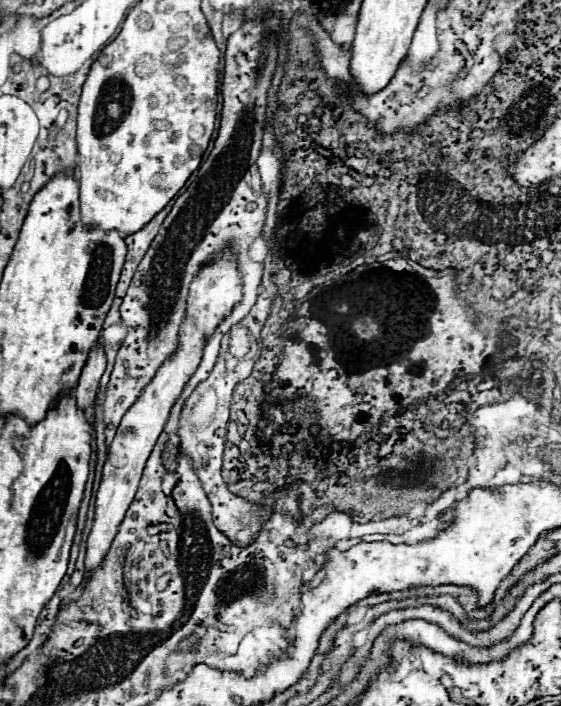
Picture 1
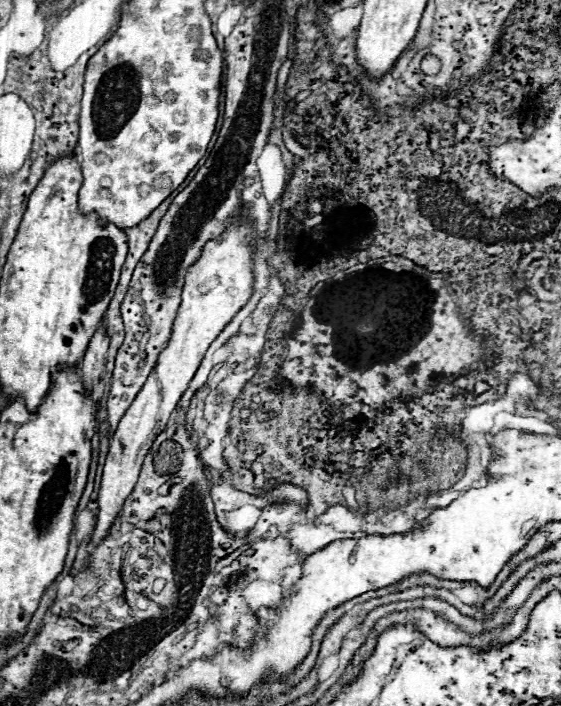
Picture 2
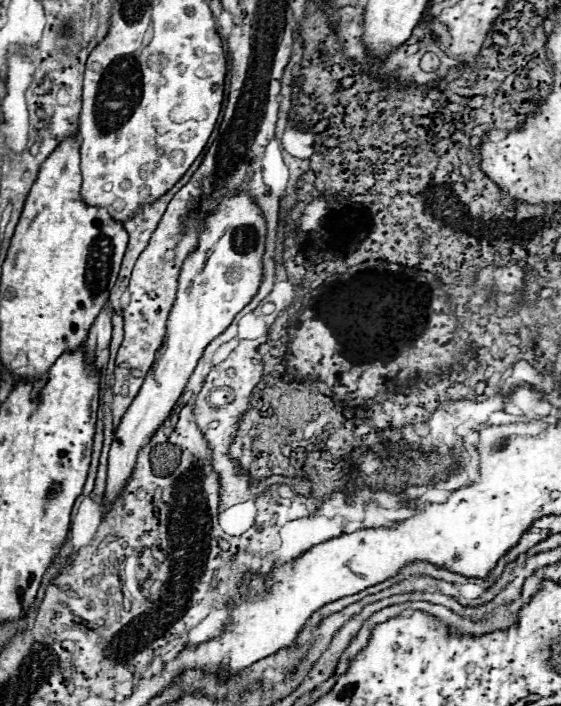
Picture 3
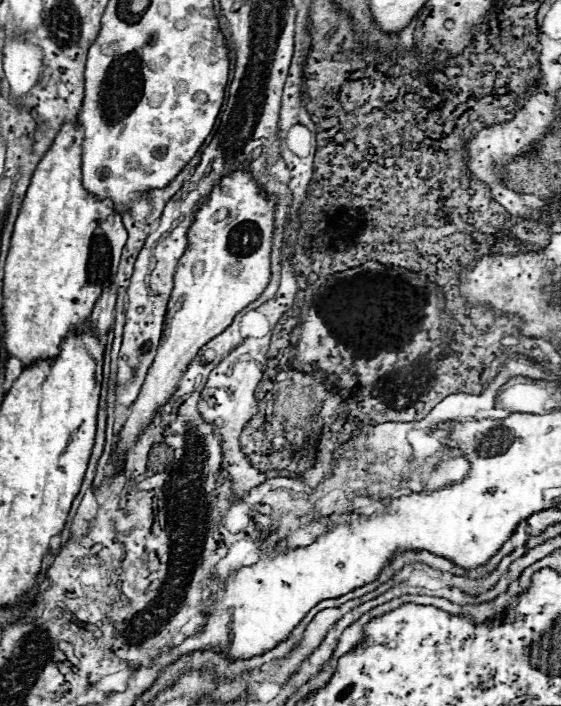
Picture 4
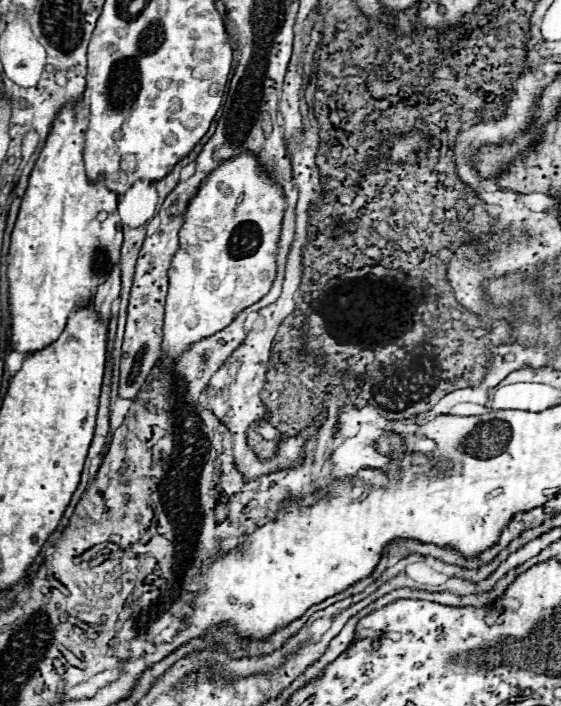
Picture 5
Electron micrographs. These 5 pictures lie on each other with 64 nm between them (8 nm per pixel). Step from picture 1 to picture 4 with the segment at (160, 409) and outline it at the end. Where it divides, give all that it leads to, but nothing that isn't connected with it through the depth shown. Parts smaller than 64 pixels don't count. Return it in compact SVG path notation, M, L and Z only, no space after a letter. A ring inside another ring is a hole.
M244 170L222 178L196 212L196 220L188 232L190 244L174 272L174 290L154 364L114 444L116 472L124 470L128 450L138 442L138 436L150 426L150 420L154 420L160 408L170 402L170 396L178 390L182 372L186 372L202 344L208 344L224 332L234 316L254 302L270 282L274 204L276 202L254 184L252 174Z

